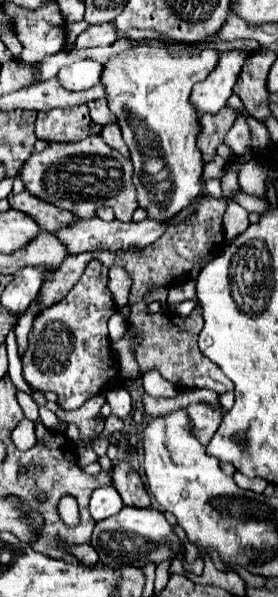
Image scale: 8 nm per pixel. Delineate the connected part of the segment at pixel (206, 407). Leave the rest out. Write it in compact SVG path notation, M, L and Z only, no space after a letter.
M190 404L186 412L192 422L192 434L198 438L200 444L206 444L212 438L224 416L224 410L218 410L210 404Z

